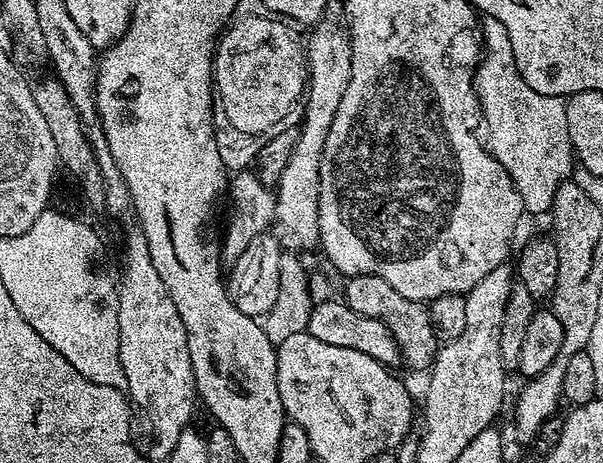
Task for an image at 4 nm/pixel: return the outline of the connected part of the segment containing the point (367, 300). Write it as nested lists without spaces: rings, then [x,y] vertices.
[[[372,273],[348,277],[345,284],[347,286],[341,293],[342,300],[346,301],[349,307],[353,307],[357,315],[369,315],[369,319],[381,319],[381,323],[389,327],[404,366],[407,364],[411,369],[426,370],[434,362],[441,343],[433,335],[433,323],[429,319],[429,311],[424,302],[405,299],[401,291],[396,291],[391,284],[385,283],[385,279]]]

